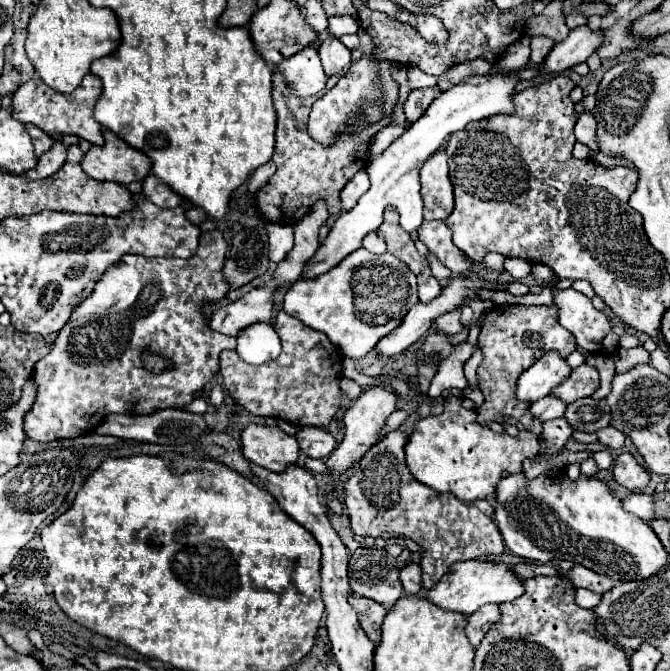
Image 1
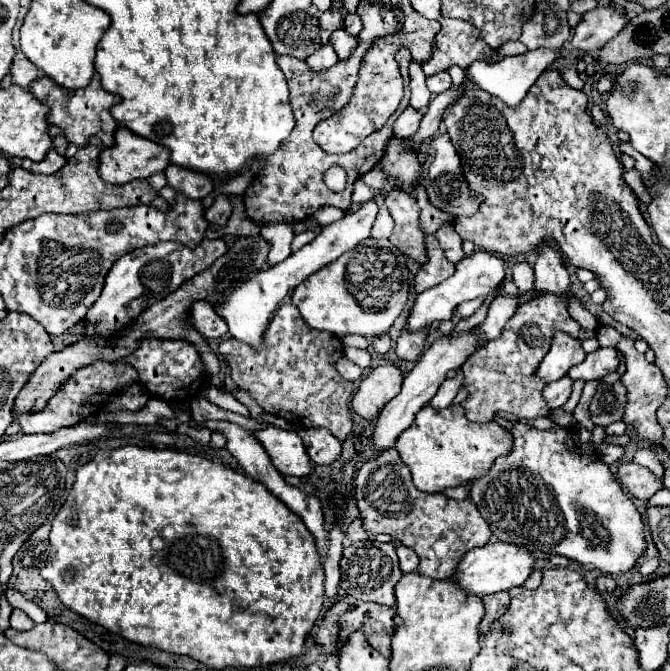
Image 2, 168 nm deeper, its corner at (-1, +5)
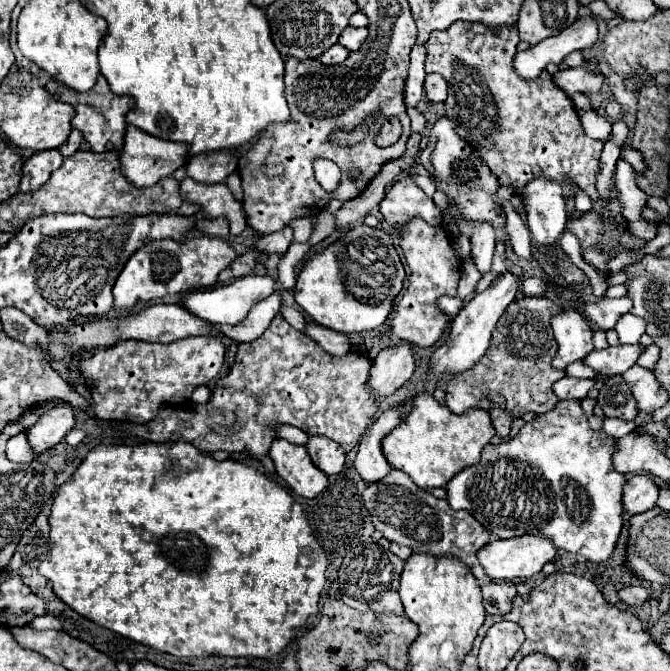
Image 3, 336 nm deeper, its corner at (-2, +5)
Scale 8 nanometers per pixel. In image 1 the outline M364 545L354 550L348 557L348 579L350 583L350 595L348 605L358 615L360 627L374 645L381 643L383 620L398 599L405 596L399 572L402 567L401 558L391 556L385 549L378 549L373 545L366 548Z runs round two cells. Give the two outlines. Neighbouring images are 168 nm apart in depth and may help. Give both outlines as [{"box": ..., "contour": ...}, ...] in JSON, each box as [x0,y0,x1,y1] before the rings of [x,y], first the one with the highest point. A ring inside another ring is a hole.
[{"box":[348,545,405,608],"contour":[[[364,545],[349,554],[348,579],[351,588],[350,594],[362,596],[364,599],[369,599],[391,608],[398,599],[405,596],[399,579],[402,562],[399,564],[398,562],[401,561],[401,558],[391,556],[385,549],[378,549],[373,545],[370,545],[371,548],[366,548],[367,546]]]},{"box":[348,594,389,645],"contour":[[[350,594],[348,605],[358,615],[360,627],[374,645],[381,643],[383,620],[388,614],[389,608],[375,601],[364,599],[362,596]]]}]

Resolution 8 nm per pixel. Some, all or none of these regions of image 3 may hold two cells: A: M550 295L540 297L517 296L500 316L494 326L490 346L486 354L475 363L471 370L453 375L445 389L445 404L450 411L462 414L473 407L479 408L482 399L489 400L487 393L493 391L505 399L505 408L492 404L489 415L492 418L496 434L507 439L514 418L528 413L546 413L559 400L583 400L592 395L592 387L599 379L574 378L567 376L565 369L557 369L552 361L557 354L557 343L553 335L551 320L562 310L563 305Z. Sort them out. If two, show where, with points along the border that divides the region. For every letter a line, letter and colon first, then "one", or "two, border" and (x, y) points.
A: two, border (566, 376), (562, 376), (551, 386), (559, 399)

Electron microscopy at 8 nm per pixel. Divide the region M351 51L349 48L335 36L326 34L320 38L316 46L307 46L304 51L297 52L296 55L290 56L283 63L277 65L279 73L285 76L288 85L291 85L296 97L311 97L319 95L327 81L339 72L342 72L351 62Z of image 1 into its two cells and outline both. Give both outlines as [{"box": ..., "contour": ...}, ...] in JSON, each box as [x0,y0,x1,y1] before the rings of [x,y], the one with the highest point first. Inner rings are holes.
[{"box":[316,34,351,78],"contour":[[[329,34],[322,36],[316,47],[324,71],[330,78],[342,72],[351,62],[351,51],[335,36]]]},{"box":[277,46,330,97],"contour":[[[307,46],[304,51],[290,56],[277,65],[279,73],[285,76],[296,97],[319,95],[330,77],[326,75],[316,46]]]}]

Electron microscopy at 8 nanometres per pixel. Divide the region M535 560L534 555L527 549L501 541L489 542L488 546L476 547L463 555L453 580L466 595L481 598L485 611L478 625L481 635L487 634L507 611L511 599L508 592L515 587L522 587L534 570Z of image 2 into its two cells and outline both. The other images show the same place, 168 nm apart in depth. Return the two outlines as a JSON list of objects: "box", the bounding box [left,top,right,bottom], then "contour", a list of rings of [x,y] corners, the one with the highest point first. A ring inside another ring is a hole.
[{"box":[453,543,536,597],"contour":[[[488,543],[488,546],[476,547],[465,553],[459,562],[453,580],[457,583],[460,590],[465,591],[466,595],[483,597],[510,591],[515,587],[522,587],[529,575],[534,570],[536,559],[534,555],[523,547],[516,547],[510,543]]]},{"box":[478,591,510,634],"contour":[[[501,591],[491,595],[484,595],[481,602],[484,605],[485,614],[478,625],[480,634],[487,634],[490,629],[497,624],[500,617],[504,615],[510,604],[510,595],[508,591]]]}]

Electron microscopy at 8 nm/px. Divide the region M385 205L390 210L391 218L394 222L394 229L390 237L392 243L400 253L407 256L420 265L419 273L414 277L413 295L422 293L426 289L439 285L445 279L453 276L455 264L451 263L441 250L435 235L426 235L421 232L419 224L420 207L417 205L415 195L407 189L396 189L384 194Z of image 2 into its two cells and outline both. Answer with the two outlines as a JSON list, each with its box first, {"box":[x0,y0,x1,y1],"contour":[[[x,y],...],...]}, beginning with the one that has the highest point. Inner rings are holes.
[{"box":[384,189,428,265],"contour":[[[396,189],[386,192],[384,197],[394,222],[390,243],[409,259],[425,265],[428,255],[419,224],[420,207],[415,195],[407,189]]]},{"box":[413,235,455,295],"contour":[[[435,235],[424,236],[424,242],[428,260],[425,265],[420,265],[419,273],[414,277],[413,295],[422,293],[434,285],[439,285],[445,279],[453,276],[455,272],[455,264],[445,257]]]}]

